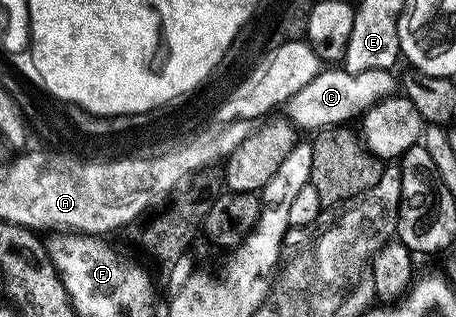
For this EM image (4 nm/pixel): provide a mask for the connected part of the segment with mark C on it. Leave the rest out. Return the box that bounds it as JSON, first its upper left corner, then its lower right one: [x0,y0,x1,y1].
[287,67,397,132]

